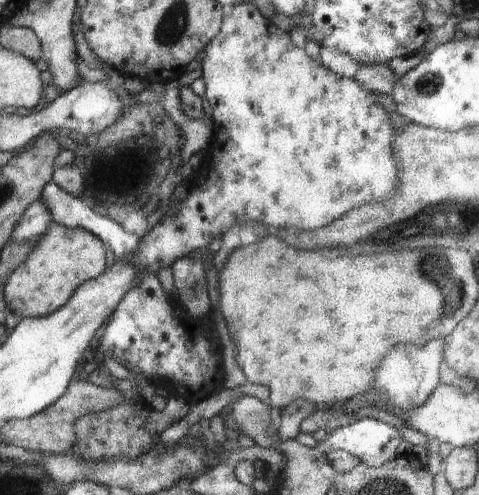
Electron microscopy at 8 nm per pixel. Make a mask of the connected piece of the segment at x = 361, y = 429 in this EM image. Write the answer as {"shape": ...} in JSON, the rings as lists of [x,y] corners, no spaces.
{"shape":[[[364,417],[346,427],[339,427],[317,447],[328,454],[335,450],[349,452],[369,467],[379,467],[400,456],[400,434],[388,423]]]}

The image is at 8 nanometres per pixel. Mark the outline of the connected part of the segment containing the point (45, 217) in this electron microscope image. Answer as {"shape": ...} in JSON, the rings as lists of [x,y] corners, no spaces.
{"shape":[[[40,199],[24,212],[12,234],[12,239],[15,241],[36,239],[41,237],[51,225],[50,211]]]}

